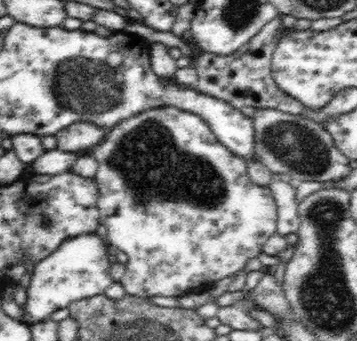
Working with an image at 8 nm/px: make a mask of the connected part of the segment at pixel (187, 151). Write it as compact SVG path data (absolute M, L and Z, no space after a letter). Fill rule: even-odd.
M160 107L137 114L137 117L127 118L123 122L119 122L117 126L113 126L113 130L107 134L107 138L93 148L90 156L98 162L98 169L93 179L97 183L97 206L101 213L100 222L107 229L106 238L109 239L112 247L127 254L125 273L119 280L127 295L145 299L150 296L177 297L183 293L199 290L201 286L214 283L226 276L231 277L235 272L245 268L248 258L256 257L261 252L269 236L277 233L277 205L271 189L255 184L248 175L245 159L233 154L226 146L223 146L209 125L193 113L179 111L173 107Z

